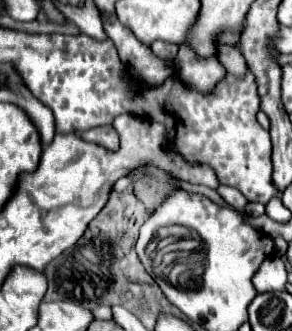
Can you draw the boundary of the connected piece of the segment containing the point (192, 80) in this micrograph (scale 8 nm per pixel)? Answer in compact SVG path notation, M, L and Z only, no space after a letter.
M180 47L176 55L176 67L180 79L198 87L200 91L210 91L224 77L226 69L214 57L198 57L194 49Z

